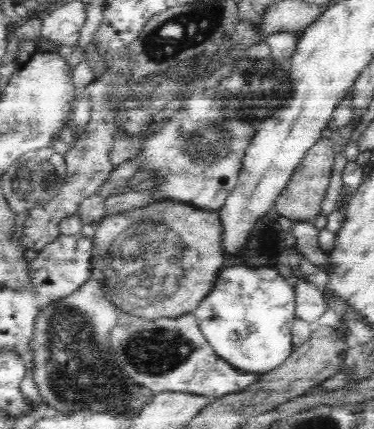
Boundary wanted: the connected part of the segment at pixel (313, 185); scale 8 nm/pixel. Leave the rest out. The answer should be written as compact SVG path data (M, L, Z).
M320 138L315 145L308 149L299 167L289 180L286 189L277 197L275 211L280 216L285 216L295 222L314 221L321 213L321 203L327 193L331 171L333 171L333 159L335 159L334 143L331 139Z

